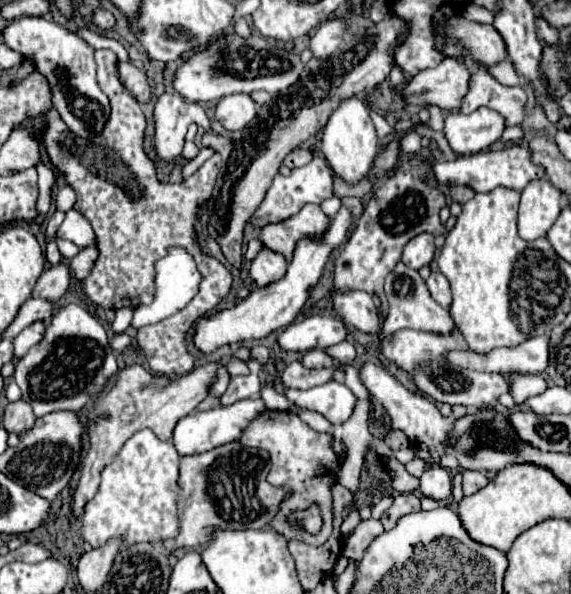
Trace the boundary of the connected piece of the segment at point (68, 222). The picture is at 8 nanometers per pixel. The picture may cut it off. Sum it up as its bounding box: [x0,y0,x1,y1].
[57,209,97,247]

